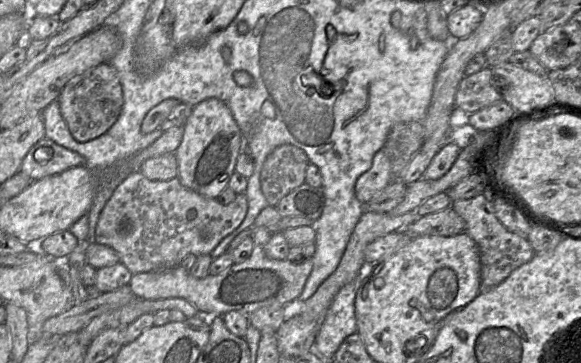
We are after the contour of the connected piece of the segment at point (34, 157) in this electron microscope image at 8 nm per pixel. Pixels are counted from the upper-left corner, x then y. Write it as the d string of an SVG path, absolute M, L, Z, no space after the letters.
M44 137L30 148L19 172L36 181L85 163L85 158L79 153Z

